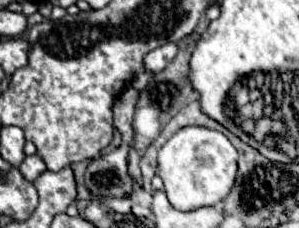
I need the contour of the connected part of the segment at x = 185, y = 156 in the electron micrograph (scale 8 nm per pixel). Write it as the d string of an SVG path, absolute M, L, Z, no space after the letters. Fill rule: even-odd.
M185 126L173 134L159 150L159 176L165 184L169 202L183 212L201 206L219 204L233 188L237 174L237 149L218 130L203 126Z

